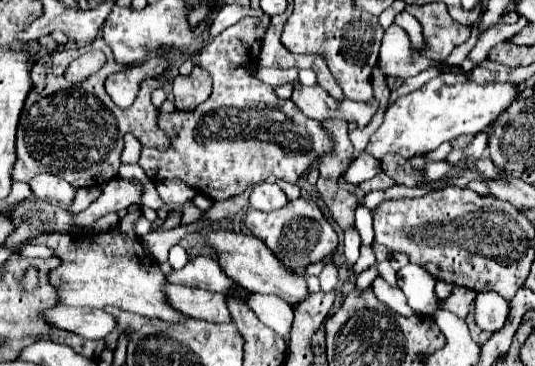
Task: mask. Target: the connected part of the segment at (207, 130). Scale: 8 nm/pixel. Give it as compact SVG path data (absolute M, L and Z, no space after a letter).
M269 16L241 18L197 56L195 64L209 70L213 78L213 92L195 110L157 116L157 126L169 136L171 148L167 152L141 150L139 166L153 182L181 180L211 200L225 200L243 194L245 188L271 174L297 184L323 158L323 152L333 148L331 134L319 122L303 116L295 102L277 98L271 86L251 76L267 26Z

